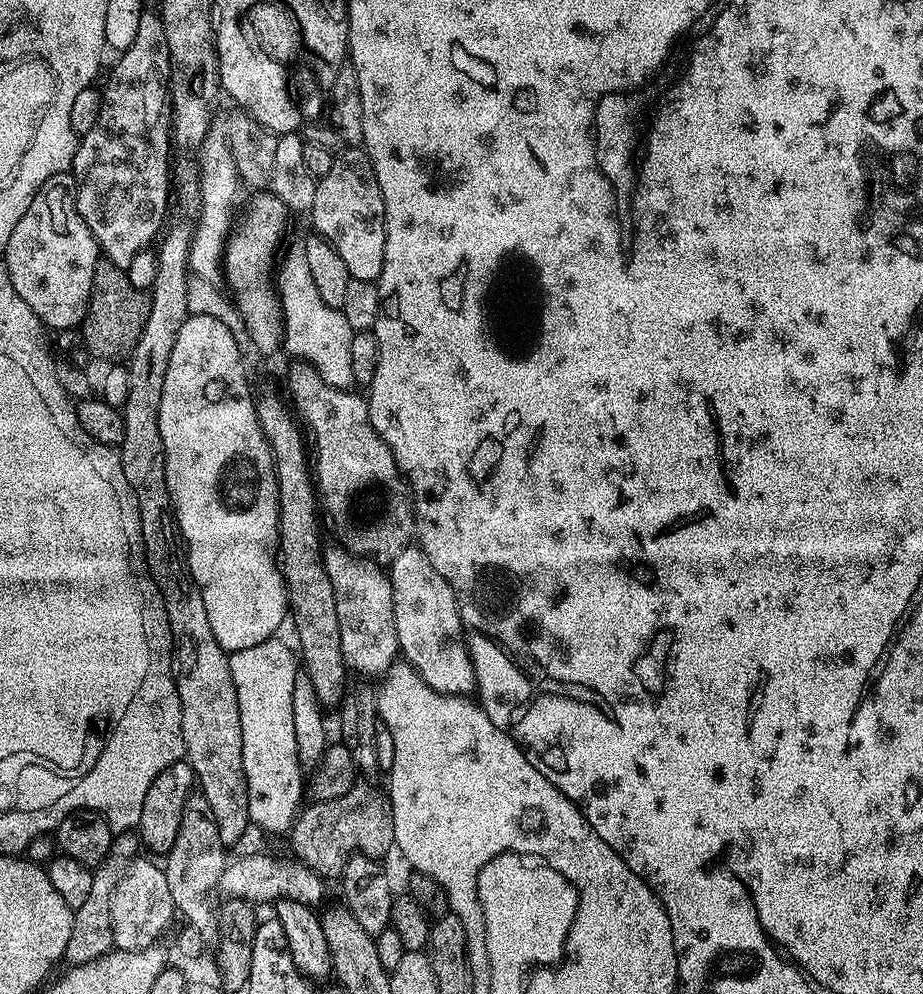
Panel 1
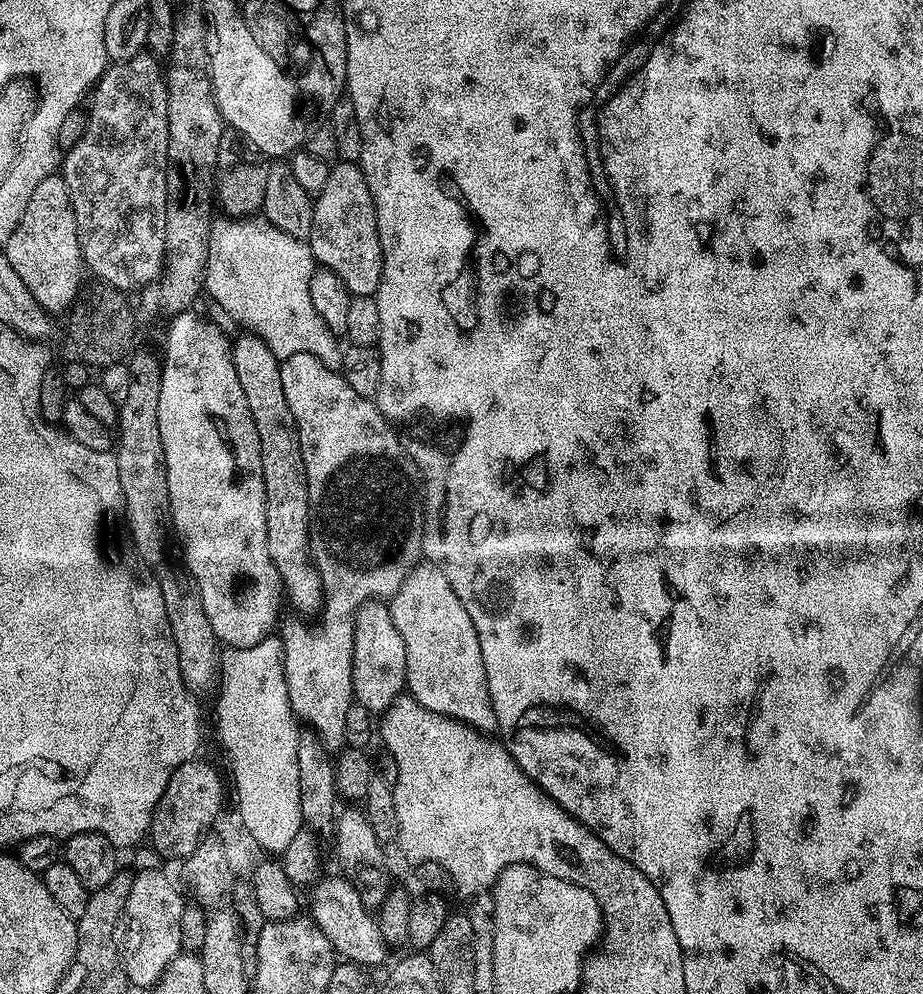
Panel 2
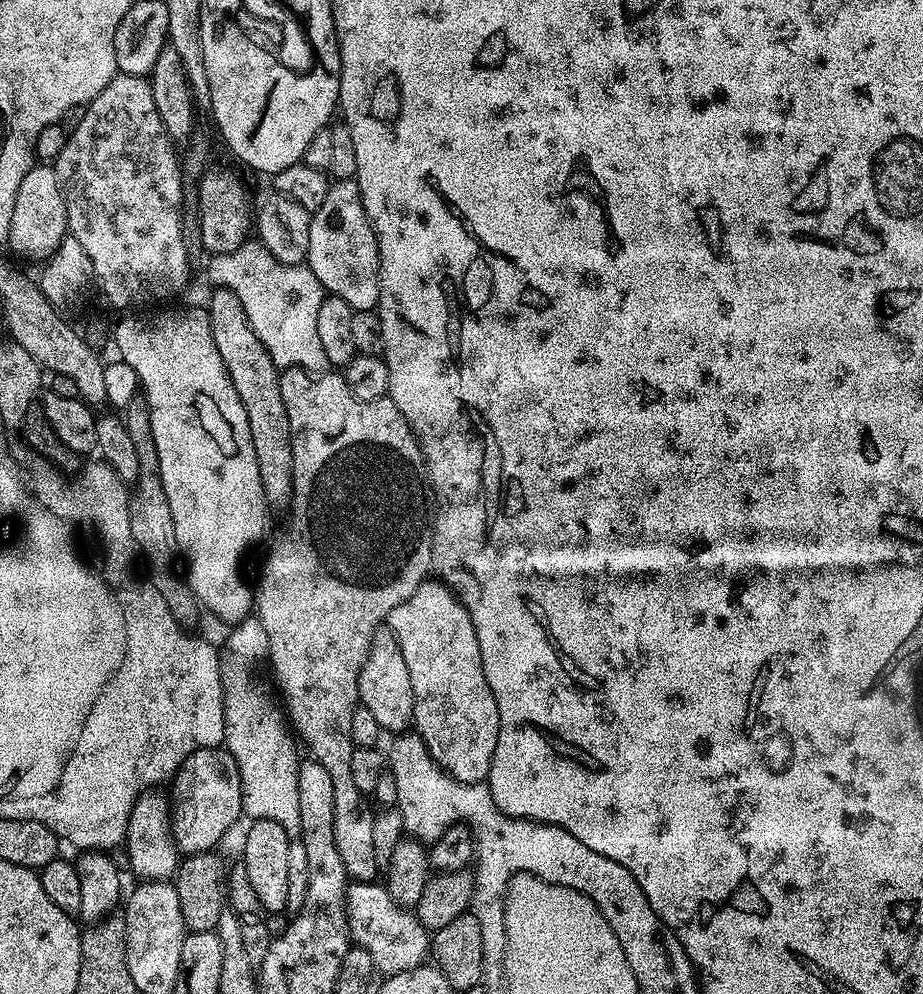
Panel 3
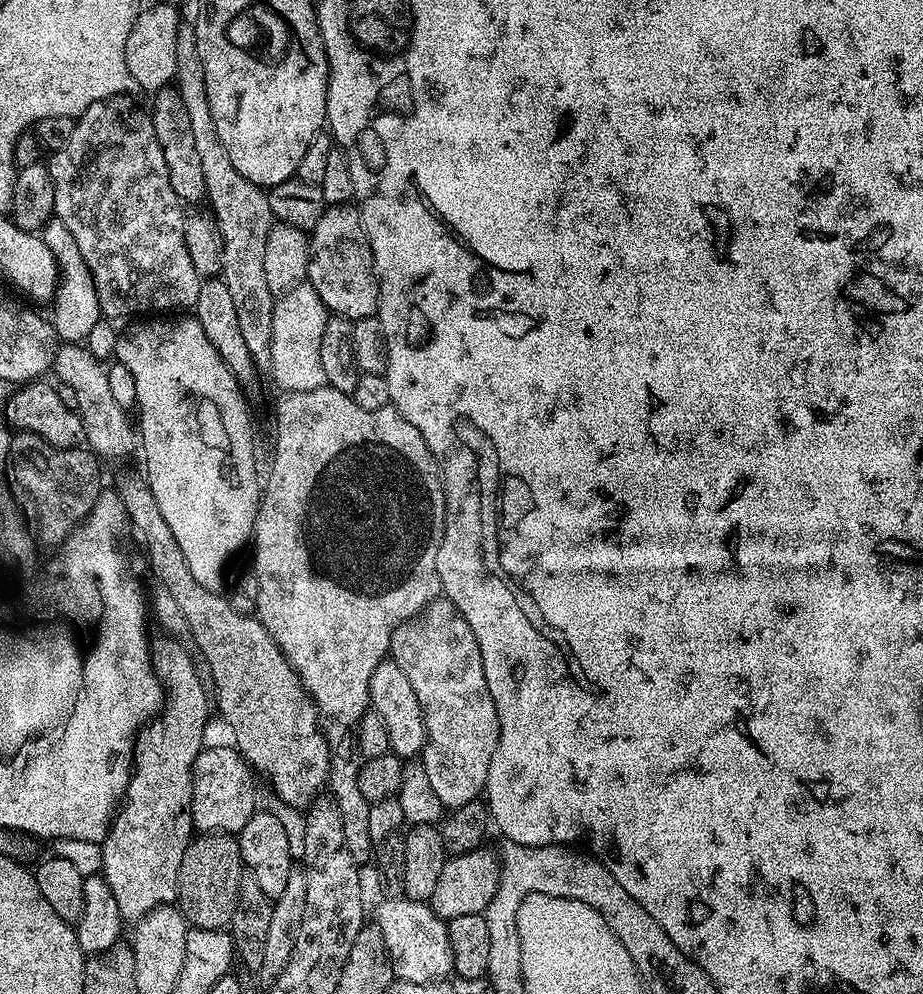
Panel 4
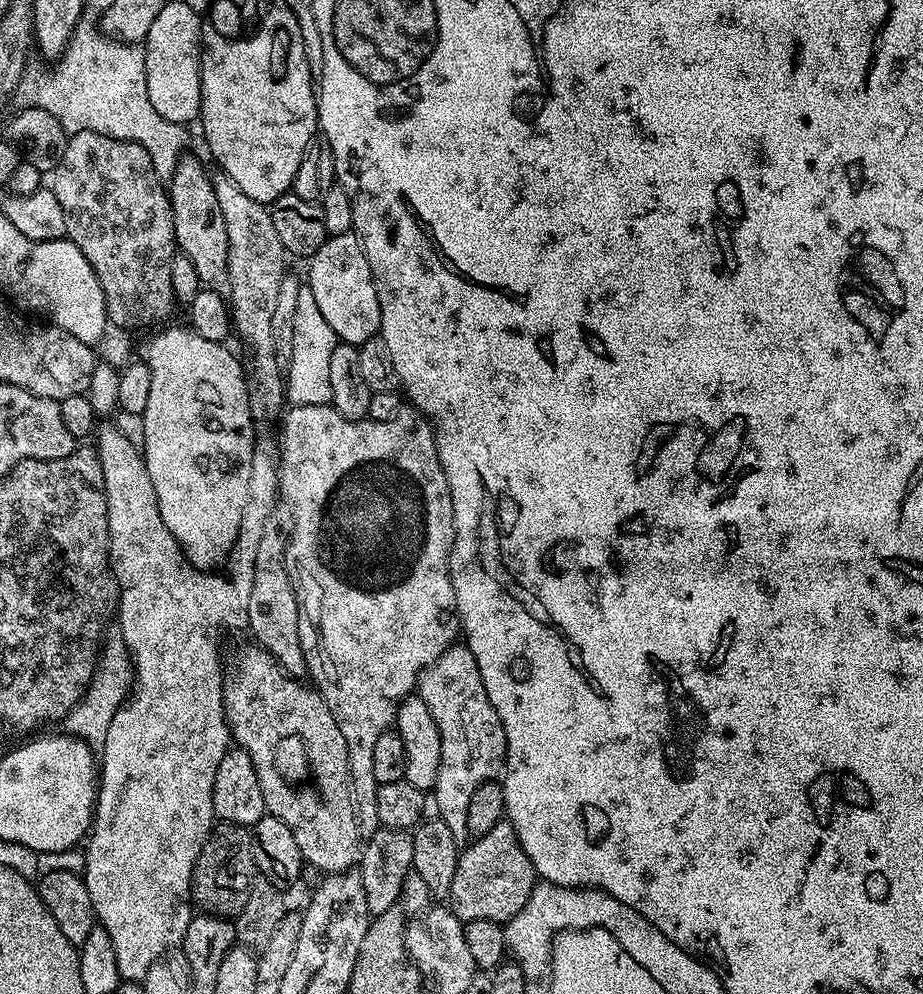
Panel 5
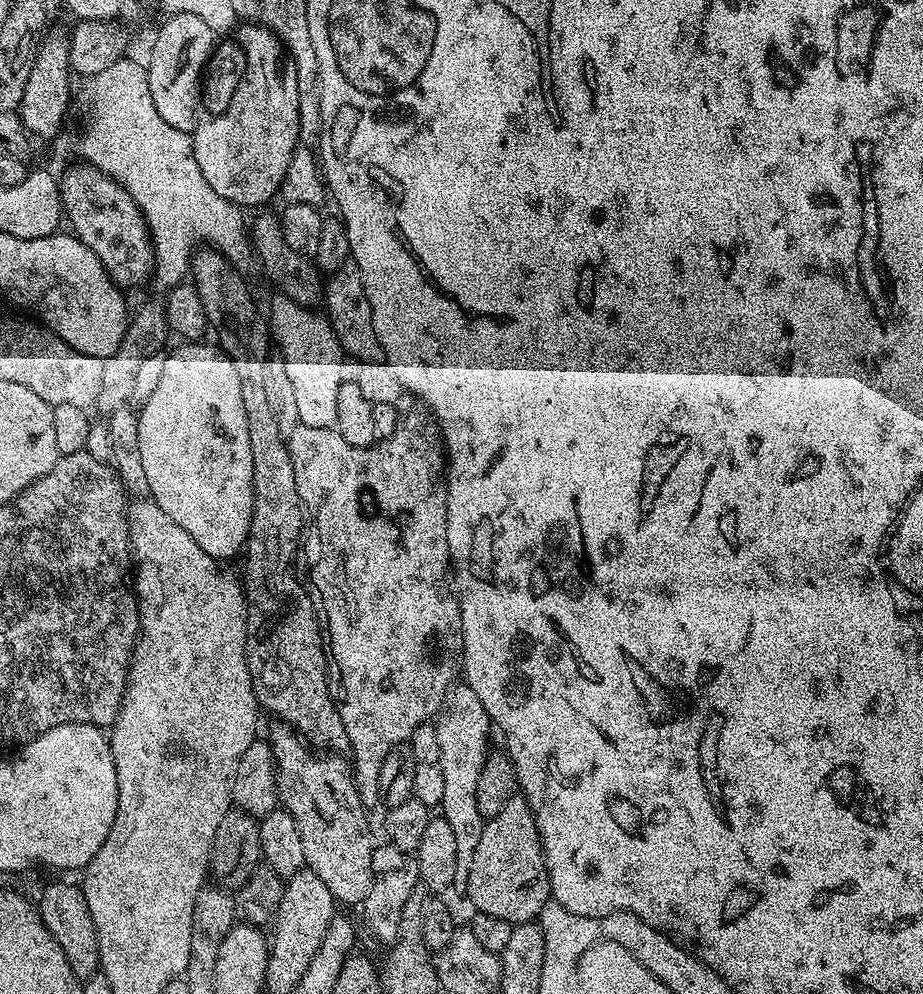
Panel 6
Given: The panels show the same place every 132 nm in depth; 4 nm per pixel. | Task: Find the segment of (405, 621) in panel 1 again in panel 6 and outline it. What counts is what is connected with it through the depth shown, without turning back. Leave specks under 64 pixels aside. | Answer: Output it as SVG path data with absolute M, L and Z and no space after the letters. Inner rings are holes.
M457 682L445 696L435 726L438 730L438 747L442 749L442 775L446 789L438 808L444 820L450 822L450 827L454 829L454 842L458 846L456 884L464 886L470 878L470 862L474 858L474 850L478 850L478 841L482 839L486 823L486 817L478 814L477 791L478 777L482 774L482 766L490 751L490 721L486 706L478 702L478 694L474 694L474 690L470 690L467 684Z

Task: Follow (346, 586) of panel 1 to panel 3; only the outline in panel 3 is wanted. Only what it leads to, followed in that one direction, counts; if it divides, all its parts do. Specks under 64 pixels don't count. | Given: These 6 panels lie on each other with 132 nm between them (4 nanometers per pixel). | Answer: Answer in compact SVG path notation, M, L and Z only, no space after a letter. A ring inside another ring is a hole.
M377 630L373 633L366 660L362 662L362 670L358 674L358 694L359 707L370 710L370 715L377 720L378 726L385 733L403 733L407 729L404 727L413 723L414 698L410 690L410 674L392 632Z

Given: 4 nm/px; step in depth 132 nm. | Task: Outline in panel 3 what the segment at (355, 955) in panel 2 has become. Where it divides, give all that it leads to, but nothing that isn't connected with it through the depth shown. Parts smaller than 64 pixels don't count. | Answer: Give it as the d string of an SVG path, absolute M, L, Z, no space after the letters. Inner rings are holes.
M349 883L348 892L344 895L344 909L348 915L351 943L366 950L376 969L385 977L419 968L425 963L430 952L429 932L420 925L415 914L396 905L383 883Z

